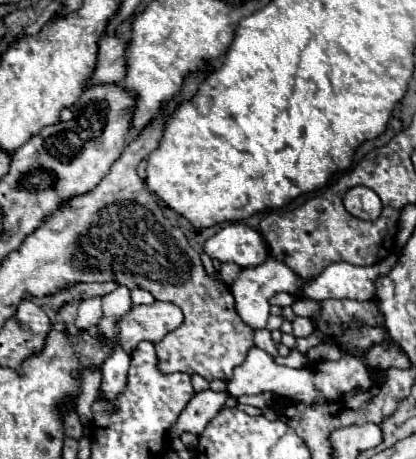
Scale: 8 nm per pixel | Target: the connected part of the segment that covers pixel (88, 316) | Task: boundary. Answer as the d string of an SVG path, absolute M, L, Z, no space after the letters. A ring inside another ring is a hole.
M92 298L92 300L80 304L74 326L76 326L78 330L88 330L88 328L92 328L92 326L96 326L96 324L100 322L100 316L102 316L100 298Z

